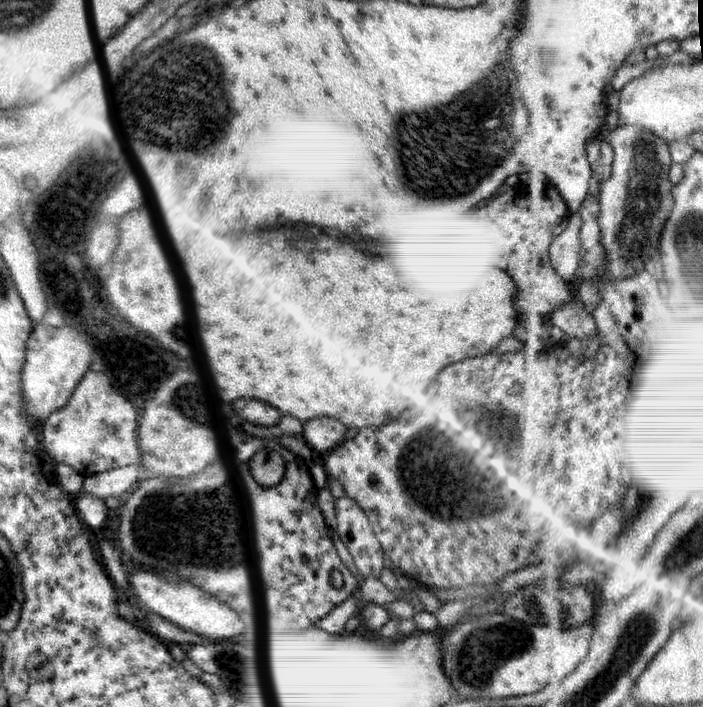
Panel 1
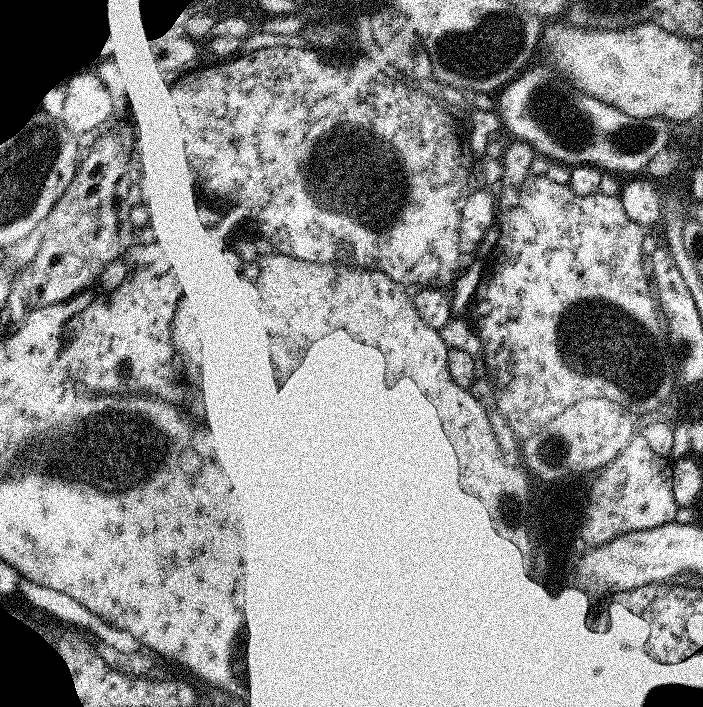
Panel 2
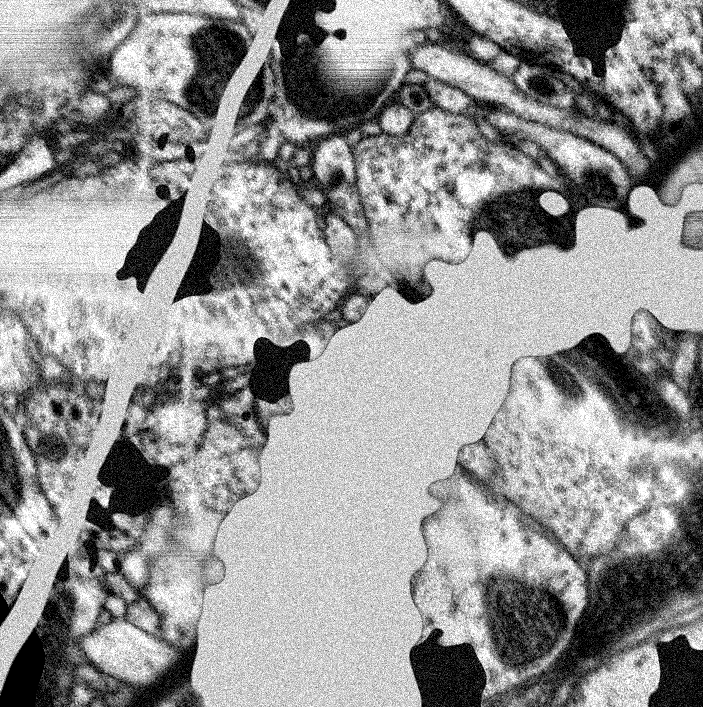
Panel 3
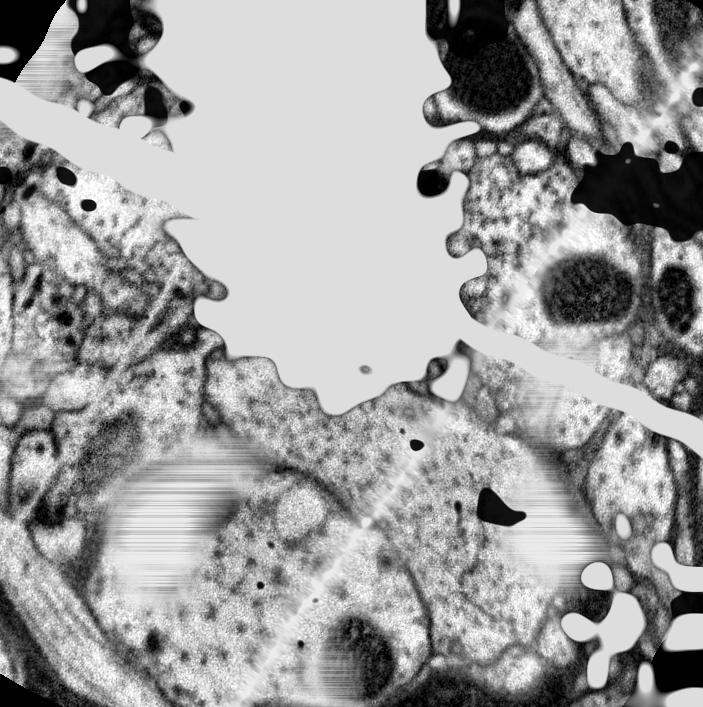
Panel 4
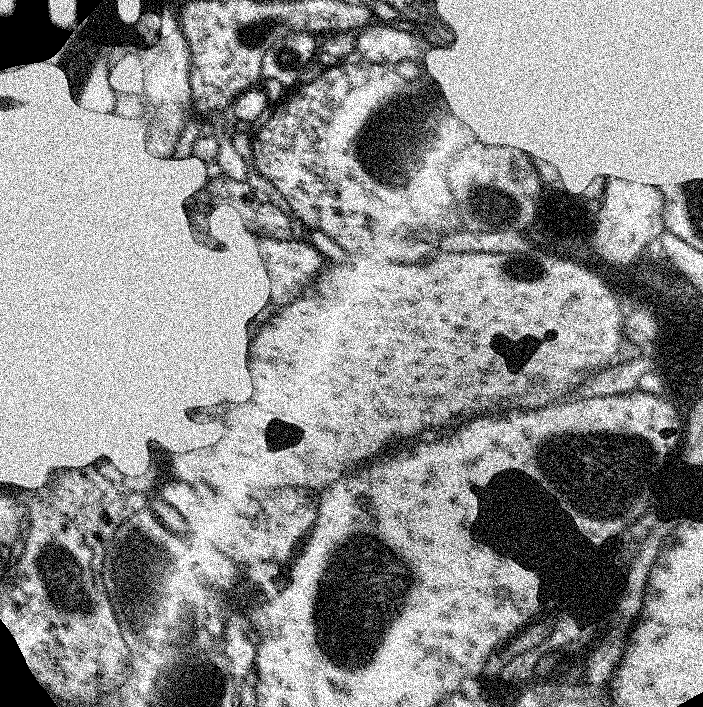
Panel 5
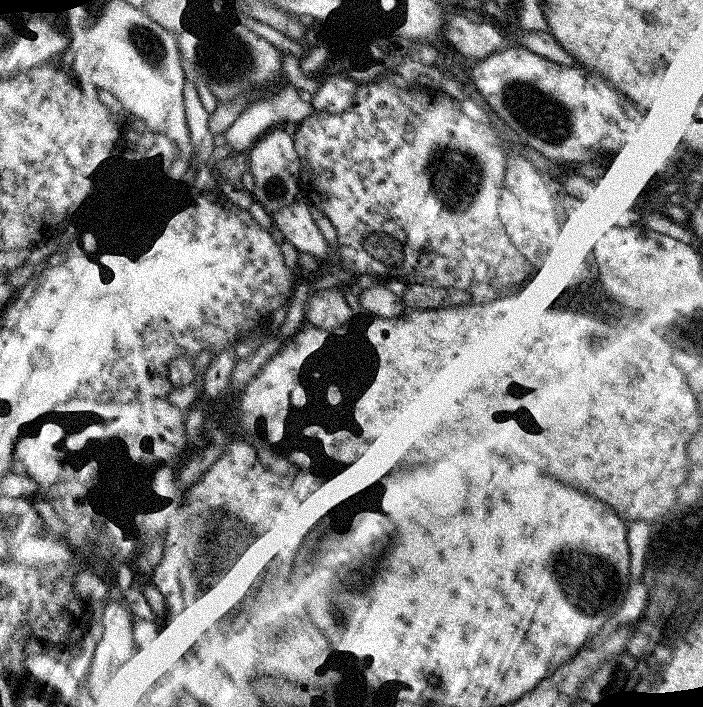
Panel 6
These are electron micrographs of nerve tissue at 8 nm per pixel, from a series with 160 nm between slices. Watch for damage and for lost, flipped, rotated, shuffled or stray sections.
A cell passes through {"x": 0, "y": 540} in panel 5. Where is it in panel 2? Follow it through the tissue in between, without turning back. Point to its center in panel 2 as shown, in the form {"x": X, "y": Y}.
{"x": 87, "y": 101}

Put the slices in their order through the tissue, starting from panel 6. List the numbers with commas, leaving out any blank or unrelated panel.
6, 4, 3, 2, 1, 5

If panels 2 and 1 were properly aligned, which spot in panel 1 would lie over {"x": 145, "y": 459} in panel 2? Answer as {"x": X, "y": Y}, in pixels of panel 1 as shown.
{"x": 401, "y": 169}

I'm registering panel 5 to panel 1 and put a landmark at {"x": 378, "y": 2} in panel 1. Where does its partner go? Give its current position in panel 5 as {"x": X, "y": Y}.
{"x": 495, "y": 670}

